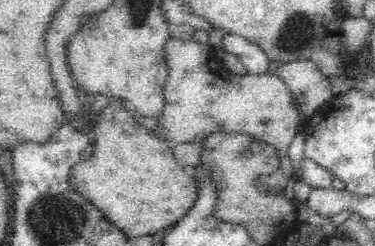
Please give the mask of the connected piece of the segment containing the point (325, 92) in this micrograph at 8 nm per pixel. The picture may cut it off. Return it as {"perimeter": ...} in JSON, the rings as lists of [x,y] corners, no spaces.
{"perimeter":[[[310,61],[278,62],[270,64],[266,72],[279,76],[285,82],[303,122],[334,97],[330,82]]]}

